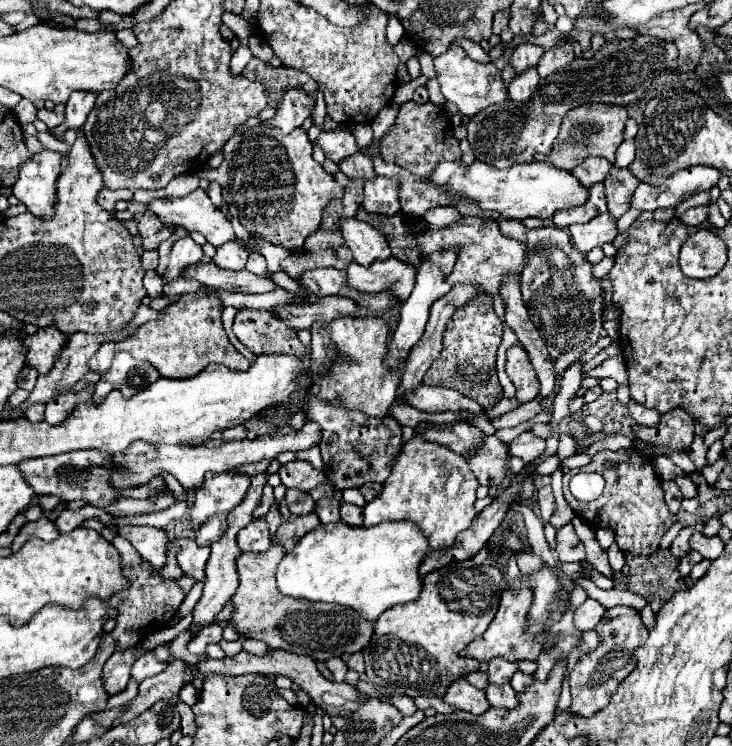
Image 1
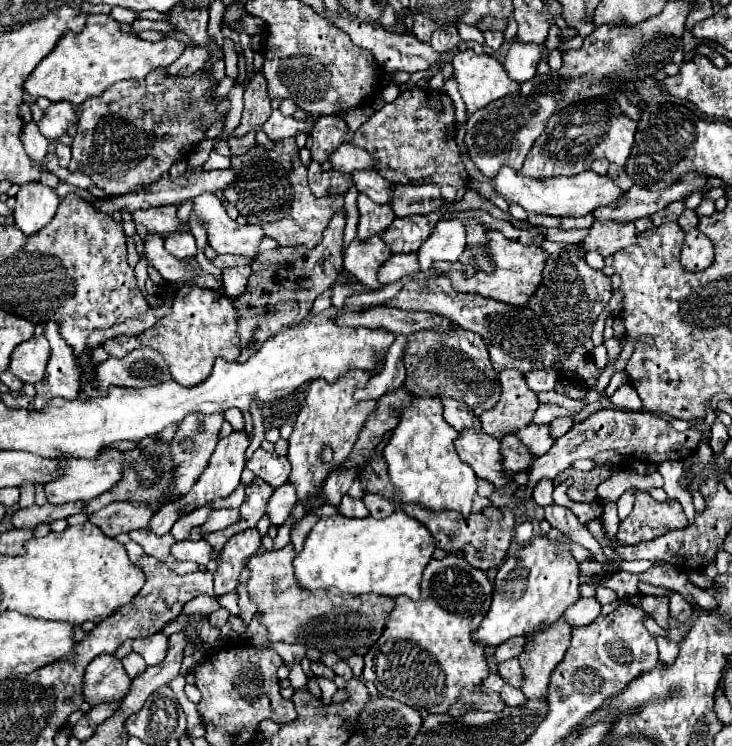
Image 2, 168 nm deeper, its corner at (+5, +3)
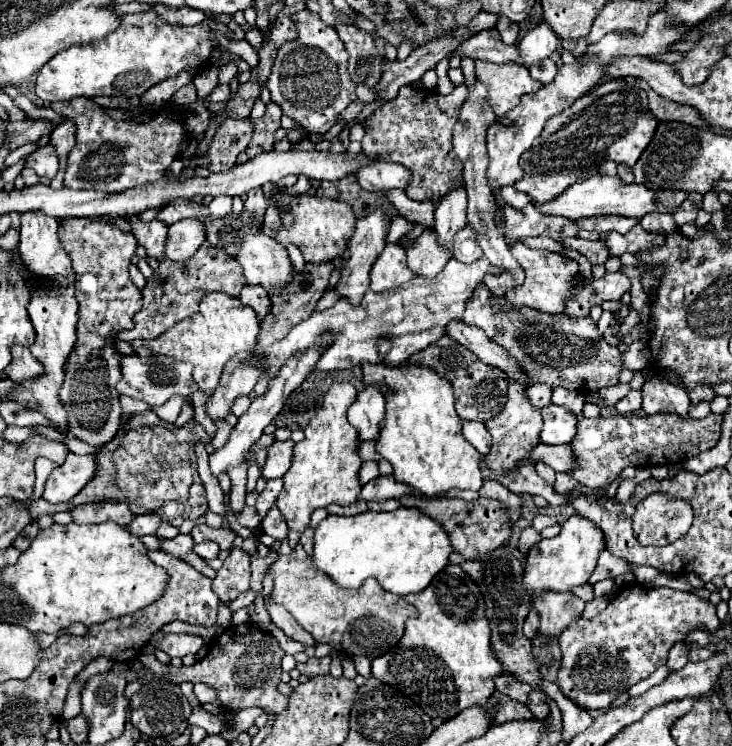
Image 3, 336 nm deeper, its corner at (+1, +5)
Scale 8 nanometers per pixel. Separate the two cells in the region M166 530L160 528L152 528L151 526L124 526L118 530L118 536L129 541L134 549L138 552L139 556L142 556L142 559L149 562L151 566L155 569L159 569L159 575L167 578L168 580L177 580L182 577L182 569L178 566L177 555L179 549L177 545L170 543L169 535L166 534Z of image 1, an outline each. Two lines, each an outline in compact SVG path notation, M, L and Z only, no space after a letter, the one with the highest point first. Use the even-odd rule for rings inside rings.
M124 526L118 536L129 541L142 559L155 569L162 569L167 561L167 545L170 542L166 530L151 526Z
M170 542L167 545L167 561L166 565L163 565L162 569L159 569L159 575L167 578L168 580L177 580L182 577L182 569L178 566L177 555L179 549L177 545L173 545Z

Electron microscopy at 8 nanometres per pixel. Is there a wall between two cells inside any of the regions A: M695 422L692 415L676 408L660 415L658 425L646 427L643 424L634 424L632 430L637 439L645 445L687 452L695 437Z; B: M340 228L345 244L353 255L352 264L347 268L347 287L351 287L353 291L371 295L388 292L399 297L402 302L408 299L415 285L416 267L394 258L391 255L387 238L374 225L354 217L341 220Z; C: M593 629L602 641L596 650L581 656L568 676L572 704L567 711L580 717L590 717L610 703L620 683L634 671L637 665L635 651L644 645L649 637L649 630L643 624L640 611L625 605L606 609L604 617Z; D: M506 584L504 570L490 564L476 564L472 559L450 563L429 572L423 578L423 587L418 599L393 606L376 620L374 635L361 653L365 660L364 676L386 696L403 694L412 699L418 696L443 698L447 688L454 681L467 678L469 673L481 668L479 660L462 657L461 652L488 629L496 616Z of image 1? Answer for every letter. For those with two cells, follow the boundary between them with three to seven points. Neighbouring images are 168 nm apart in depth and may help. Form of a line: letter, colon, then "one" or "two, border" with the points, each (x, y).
A: one
B: two, border (390, 254), (385, 259), (374, 261), (367, 266), (353, 261)
C: one
D: one

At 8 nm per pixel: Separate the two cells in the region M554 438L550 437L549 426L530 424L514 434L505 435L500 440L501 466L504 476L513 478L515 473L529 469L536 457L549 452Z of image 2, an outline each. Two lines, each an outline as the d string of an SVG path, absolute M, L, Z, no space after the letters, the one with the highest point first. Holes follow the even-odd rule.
M530 424L522 427L516 433L518 441L521 441L532 457L541 457L549 452L553 446L554 438L550 437L549 426L544 424Z
M514 434L505 435L500 440L501 466L504 476L513 478L515 473L529 469L534 457L527 451Z

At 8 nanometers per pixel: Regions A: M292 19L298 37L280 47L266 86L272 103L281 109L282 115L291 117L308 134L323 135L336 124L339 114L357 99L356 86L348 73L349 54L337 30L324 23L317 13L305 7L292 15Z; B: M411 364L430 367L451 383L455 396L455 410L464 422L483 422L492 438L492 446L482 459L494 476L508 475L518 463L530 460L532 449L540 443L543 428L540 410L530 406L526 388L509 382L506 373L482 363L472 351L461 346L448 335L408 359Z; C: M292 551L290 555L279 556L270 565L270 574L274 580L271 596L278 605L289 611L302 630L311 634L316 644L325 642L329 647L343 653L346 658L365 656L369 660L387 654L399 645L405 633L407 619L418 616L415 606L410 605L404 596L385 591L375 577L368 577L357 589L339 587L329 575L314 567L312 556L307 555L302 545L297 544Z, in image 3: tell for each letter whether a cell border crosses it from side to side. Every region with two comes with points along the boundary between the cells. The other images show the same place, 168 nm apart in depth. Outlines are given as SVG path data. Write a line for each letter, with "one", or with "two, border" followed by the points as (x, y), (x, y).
A: one
B: two, border (509, 382), (503, 409), (495, 417), (490, 418), (484, 423)
C: one

